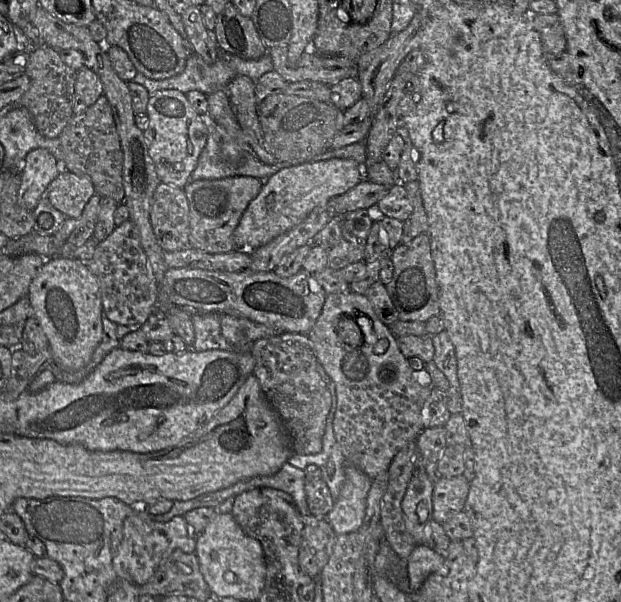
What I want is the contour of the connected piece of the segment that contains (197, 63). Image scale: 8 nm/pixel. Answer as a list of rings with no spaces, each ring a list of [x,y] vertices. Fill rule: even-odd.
[[[219,48],[219,56],[213,64],[207,64],[200,55],[191,53],[187,59],[184,71],[176,76],[167,79],[151,79],[141,72],[138,72],[134,76],[133,81],[144,86],[150,95],[158,90],[170,89],[179,90],[184,94],[193,90],[198,90],[205,95],[208,95],[218,90],[225,90],[226,86],[237,76],[247,76],[256,82],[256,80],[258,80],[263,74],[273,70],[273,62],[268,53],[265,53],[258,59],[249,60],[237,55],[224,53]]]

